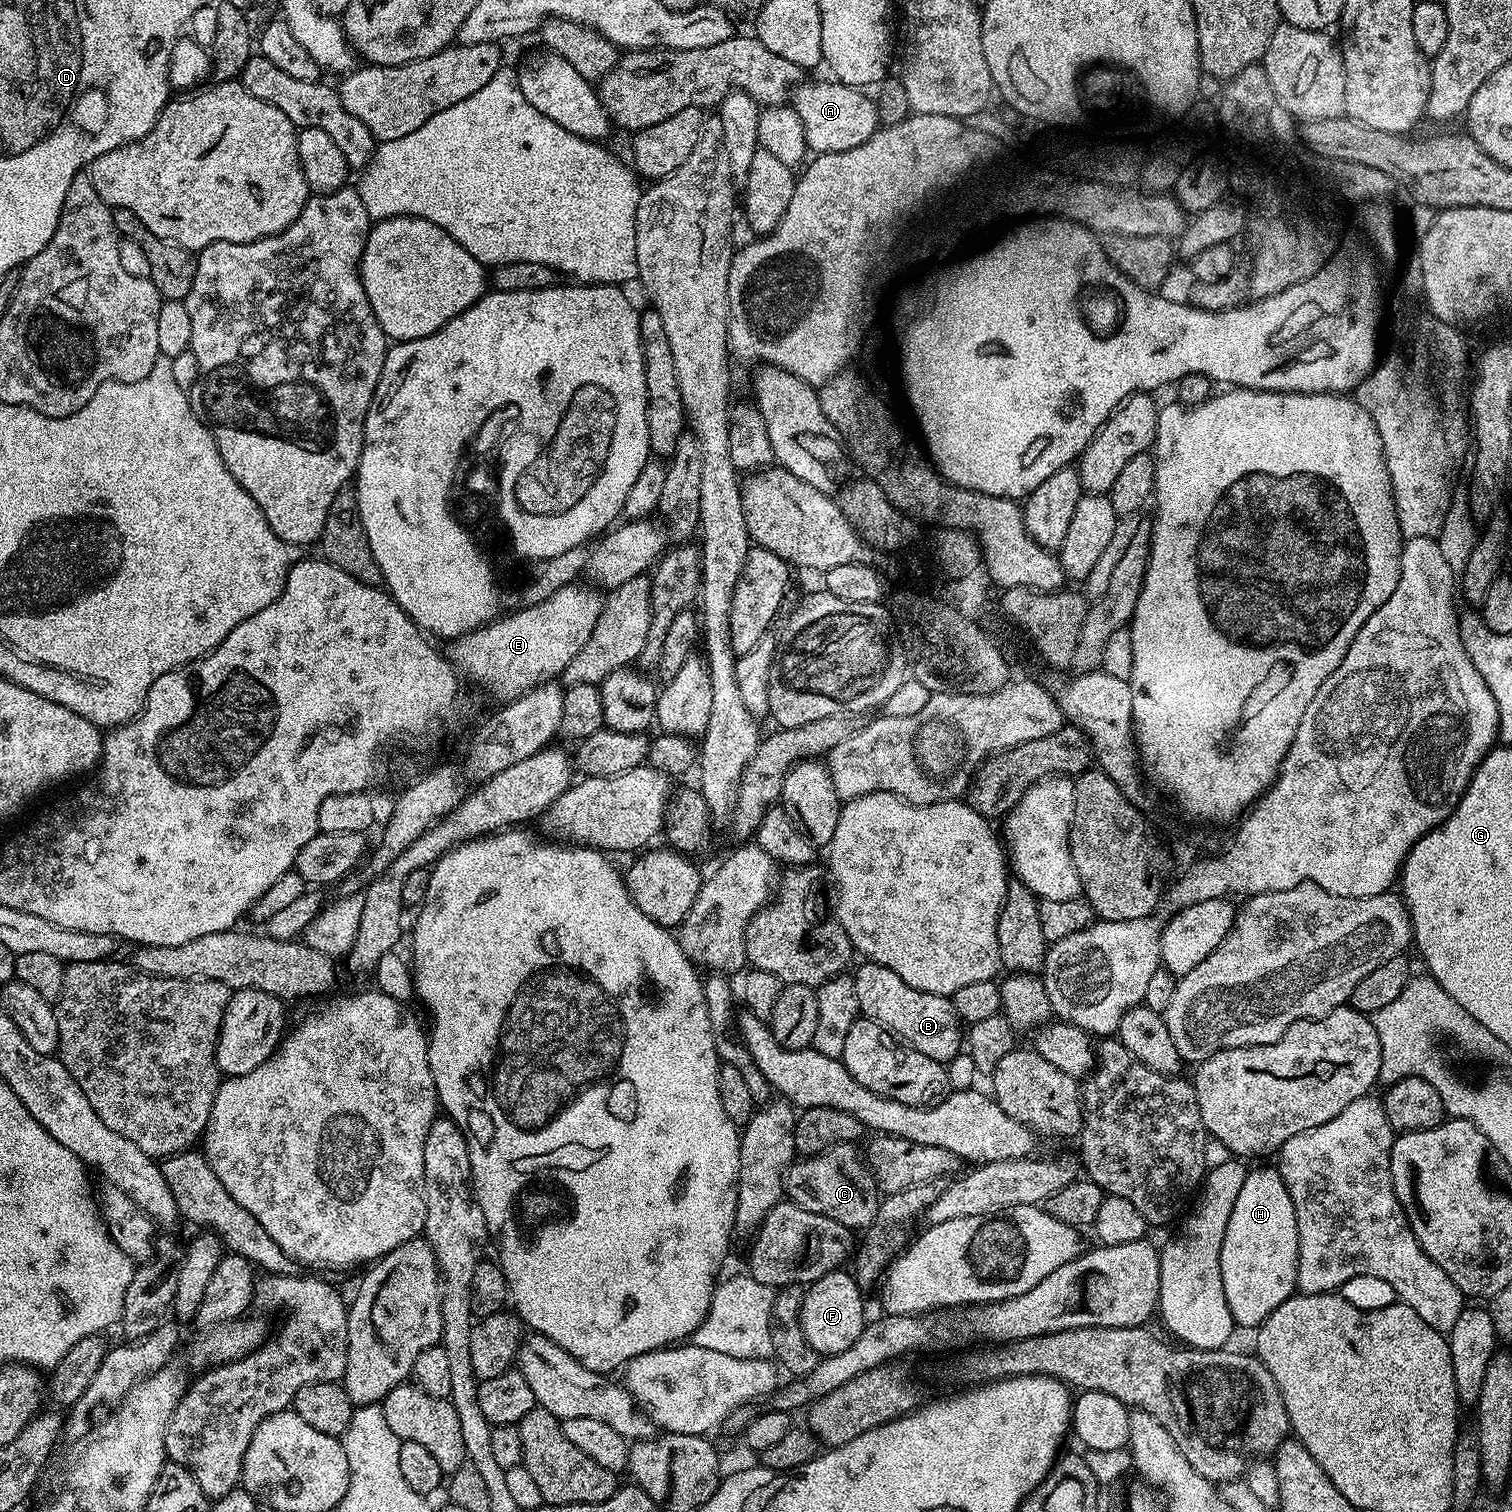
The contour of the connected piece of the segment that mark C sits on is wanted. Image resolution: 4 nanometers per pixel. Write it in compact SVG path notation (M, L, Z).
M855 1143L835 1144L823 1152L813 1152L803 1158L793 1159L788 1171L784 1173L787 1199L814 1214L834 1218L834 1222L847 1228L867 1229L877 1219L882 1196L872 1169L868 1167L861 1149L859 1152L856 1147Z

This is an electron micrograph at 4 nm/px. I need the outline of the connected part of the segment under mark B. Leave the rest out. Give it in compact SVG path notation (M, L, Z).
M864 962L861 965L854 972L861 1017L879 1021L907 1047L926 1054L926 1058L939 1064L947 1066L955 1056L961 1055L966 1036L962 1031L960 1015L954 1010L949 997L914 990L914 986L906 986L894 970L881 964Z

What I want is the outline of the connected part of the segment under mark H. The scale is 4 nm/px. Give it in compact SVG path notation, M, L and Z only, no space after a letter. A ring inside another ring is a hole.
M1275 1167L1255 1168L1249 1171L1238 1202L1234 1202L1234 1214L1226 1222L1226 1238L1222 1238L1222 1290L1226 1290L1226 1302L1232 1311L1232 1319L1249 1330L1260 1327L1282 1302L1297 1291L1298 1270L1298 1222L1290 1190Z

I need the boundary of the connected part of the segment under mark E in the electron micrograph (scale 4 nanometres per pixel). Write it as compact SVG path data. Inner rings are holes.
M584 582L567 584L562 586L562 590L558 590L558 594L550 594L546 602L538 602L529 608L517 607L516 612L509 616L504 616L501 620L500 617L493 619L492 623L476 628L465 636L459 636L447 645L446 652L453 665L467 679L469 676L474 683L481 684L496 702L516 700L539 684L563 677L566 666L570 666L570 658L574 658L574 654L578 654L578 650L586 646L590 634L594 634L594 626L598 626L598 614L602 614L603 609L604 596L595 587Z

